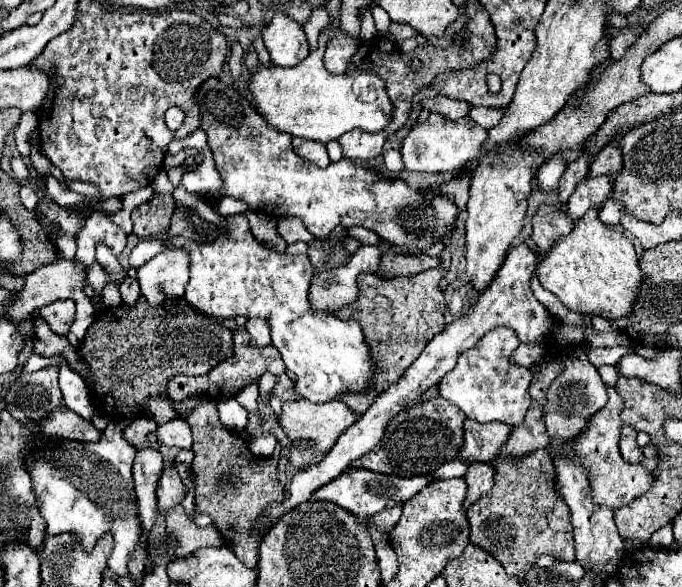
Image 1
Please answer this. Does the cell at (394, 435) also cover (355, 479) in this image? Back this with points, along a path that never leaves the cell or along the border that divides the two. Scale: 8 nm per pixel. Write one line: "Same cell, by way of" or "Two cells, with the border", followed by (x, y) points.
Two cells, with the border (349, 469), (367, 469), (373, 472), (380, 472), (381, 474), (401, 475), (404, 477), (432, 474)

